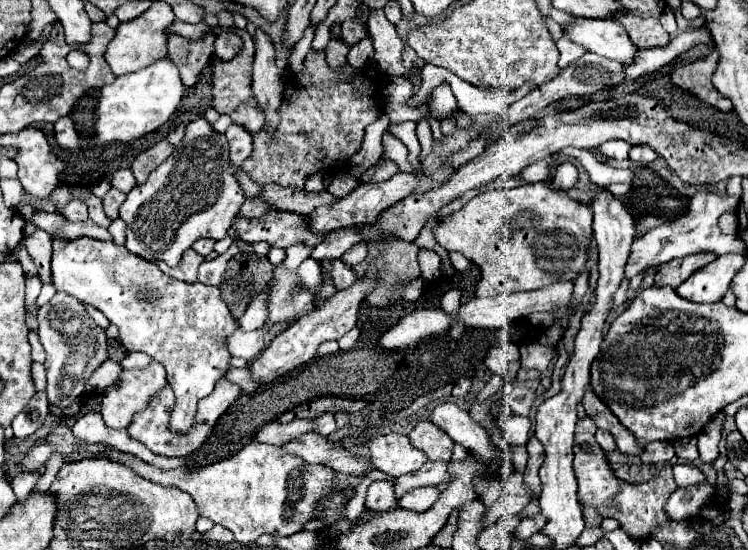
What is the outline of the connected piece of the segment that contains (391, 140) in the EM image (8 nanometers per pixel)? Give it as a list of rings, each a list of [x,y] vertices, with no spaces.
[[[389,131],[383,133],[383,155],[385,159],[393,159],[401,171],[417,173],[417,169],[413,169],[407,161],[407,147],[399,139],[395,139],[395,135],[391,135]]]

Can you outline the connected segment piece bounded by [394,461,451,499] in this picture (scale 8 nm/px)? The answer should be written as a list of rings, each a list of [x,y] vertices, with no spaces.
[[[427,461],[419,471],[396,479],[394,484],[395,499],[401,499],[405,493],[409,493],[415,487],[429,487],[429,485],[441,485],[449,481],[447,475],[447,463],[443,461]]]

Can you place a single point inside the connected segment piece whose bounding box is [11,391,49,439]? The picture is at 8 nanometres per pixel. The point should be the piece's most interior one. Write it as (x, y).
(32, 418)

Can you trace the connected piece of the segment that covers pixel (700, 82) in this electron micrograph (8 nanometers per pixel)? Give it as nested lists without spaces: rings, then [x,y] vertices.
[[[709,53],[703,59],[697,59],[689,65],[683,65],[673,71],[673,83],[693,95],[697,95],[701,101],[717,107],[719,111],[729,111],[731,101],[723,97],[715,87],[713,87],[713,73],[717,69],[719,53]]]

